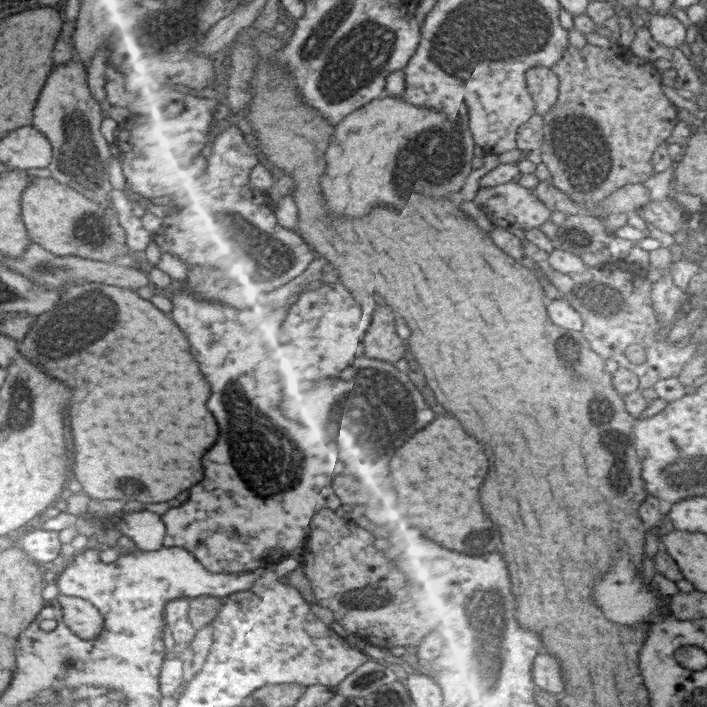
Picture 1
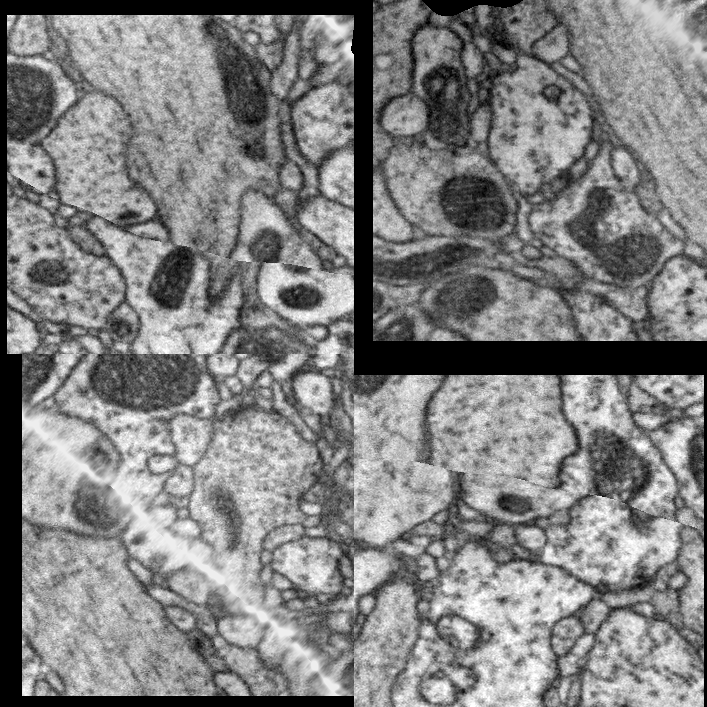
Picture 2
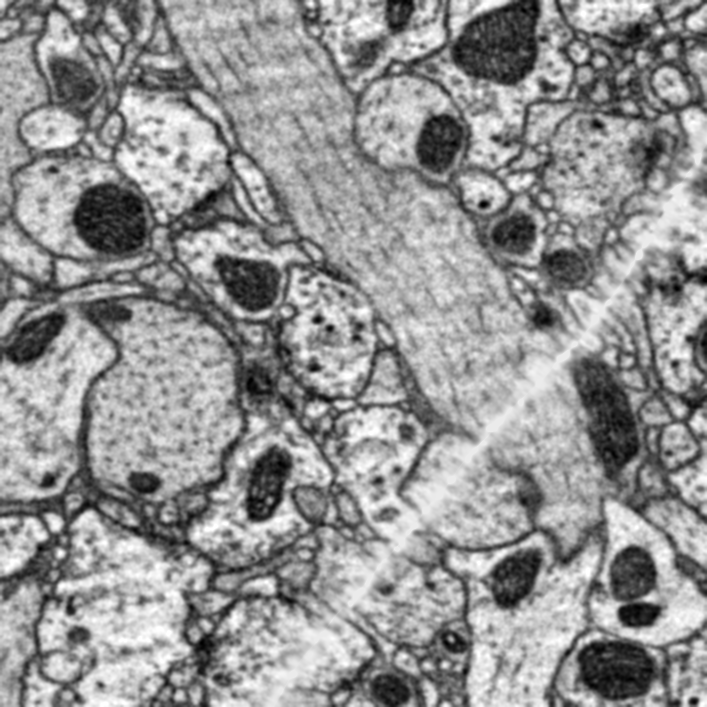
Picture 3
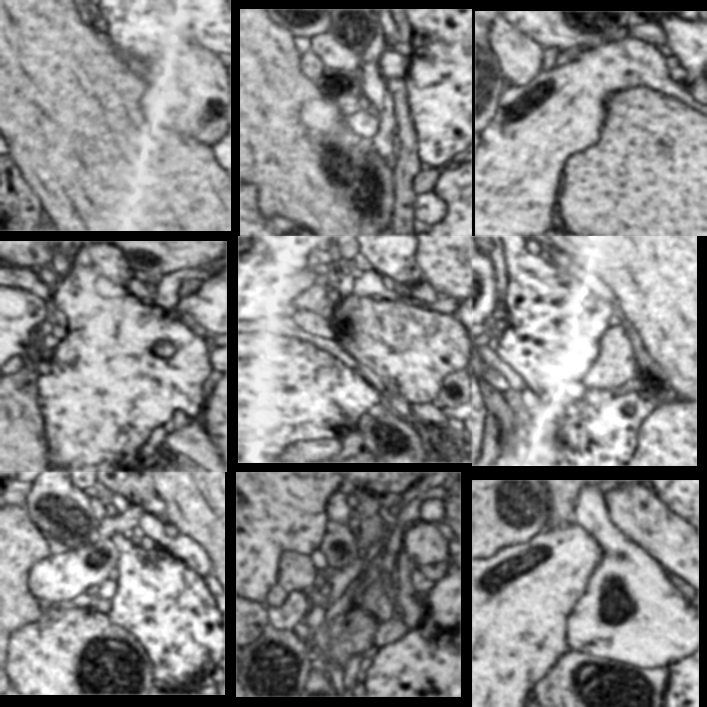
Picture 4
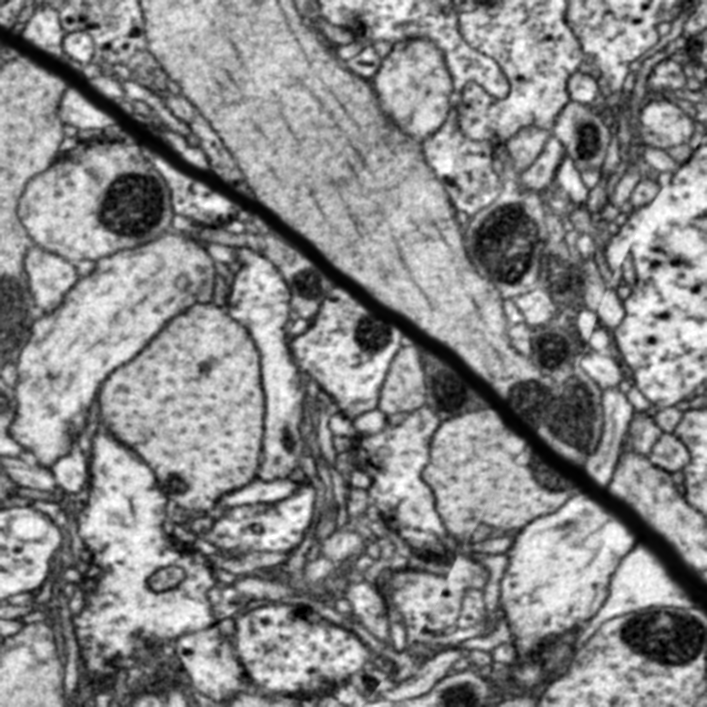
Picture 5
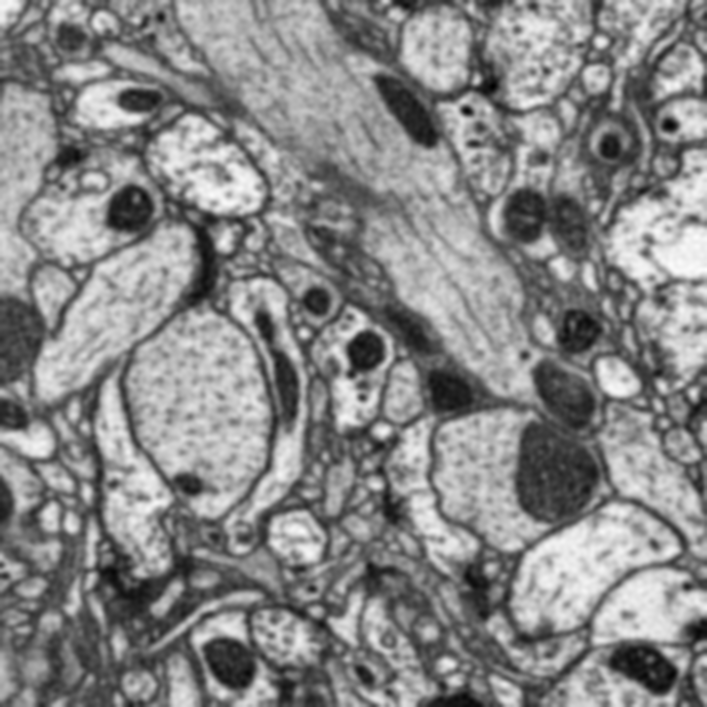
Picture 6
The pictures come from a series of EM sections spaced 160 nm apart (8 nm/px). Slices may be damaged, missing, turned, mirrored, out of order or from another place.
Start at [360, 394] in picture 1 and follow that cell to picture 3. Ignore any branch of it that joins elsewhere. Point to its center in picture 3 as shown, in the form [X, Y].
[367, 447]

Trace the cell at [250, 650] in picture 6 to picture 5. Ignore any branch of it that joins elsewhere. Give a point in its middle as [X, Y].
[213, 669]

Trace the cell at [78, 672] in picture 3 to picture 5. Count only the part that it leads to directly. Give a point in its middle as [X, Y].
[122, 524]

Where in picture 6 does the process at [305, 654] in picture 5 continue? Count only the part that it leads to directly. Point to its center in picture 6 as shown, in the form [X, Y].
[287, 641]

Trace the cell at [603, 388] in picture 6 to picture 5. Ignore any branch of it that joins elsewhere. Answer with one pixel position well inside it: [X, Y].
[605, 372]

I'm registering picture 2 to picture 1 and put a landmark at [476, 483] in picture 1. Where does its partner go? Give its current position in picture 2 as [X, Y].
[118, 165]

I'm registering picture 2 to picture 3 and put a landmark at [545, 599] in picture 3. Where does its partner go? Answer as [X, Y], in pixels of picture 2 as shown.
[215, 279]

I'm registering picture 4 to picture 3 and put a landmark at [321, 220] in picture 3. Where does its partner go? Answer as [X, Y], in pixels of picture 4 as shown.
[79, 219]

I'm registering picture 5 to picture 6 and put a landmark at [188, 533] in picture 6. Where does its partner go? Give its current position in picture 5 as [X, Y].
[187, 537]

